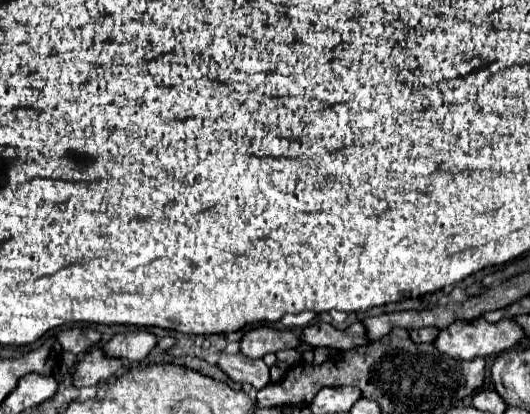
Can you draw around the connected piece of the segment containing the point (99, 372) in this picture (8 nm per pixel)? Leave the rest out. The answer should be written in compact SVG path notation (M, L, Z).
M102 347L90 349L76 365L74 371L74 385L84 387L84 385L96 385L100 379L112 377L120 367L124 365L122 359L108 357Z

